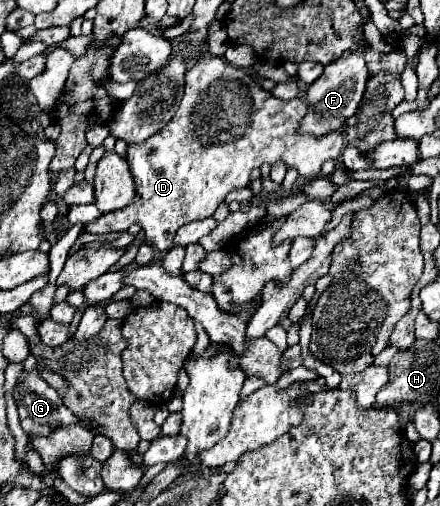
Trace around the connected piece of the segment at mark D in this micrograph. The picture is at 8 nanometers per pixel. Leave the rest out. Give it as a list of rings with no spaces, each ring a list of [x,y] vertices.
[[[205,53],[185,73],[185,93],[177,115],[159,135],[127,147],[127,163],[137,187],[135,201],[119,211],[103,213],[85,229],[89,233],[109,233],[127,231],[139,223],[155,249],[169,251],[179,227],[211,217],[225,195],[245,187],[251,171],[261,165],[281,161],[287,169],[297,169],[303,179],[315,179],[325,161],[339,159],[345,149],[345,137],[331,133],[317,139],[295,133],[305,113],[307,103],[303,99],[277,99],[245,69]]]

